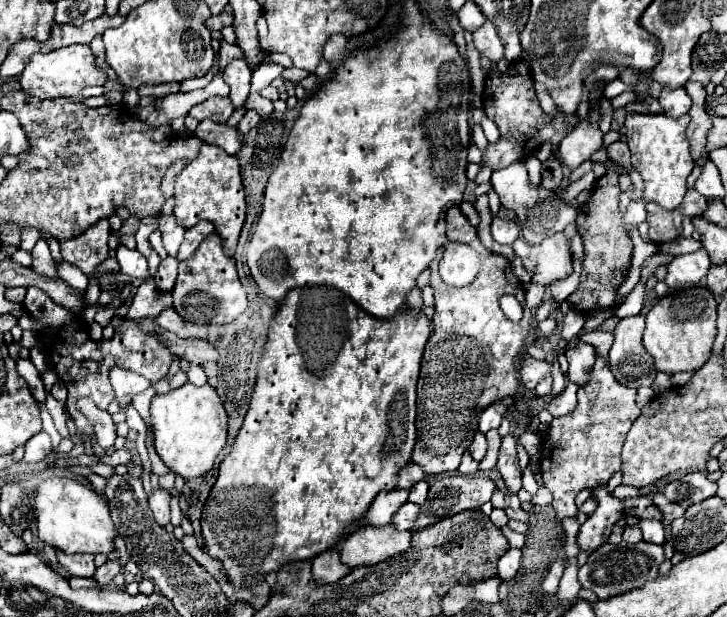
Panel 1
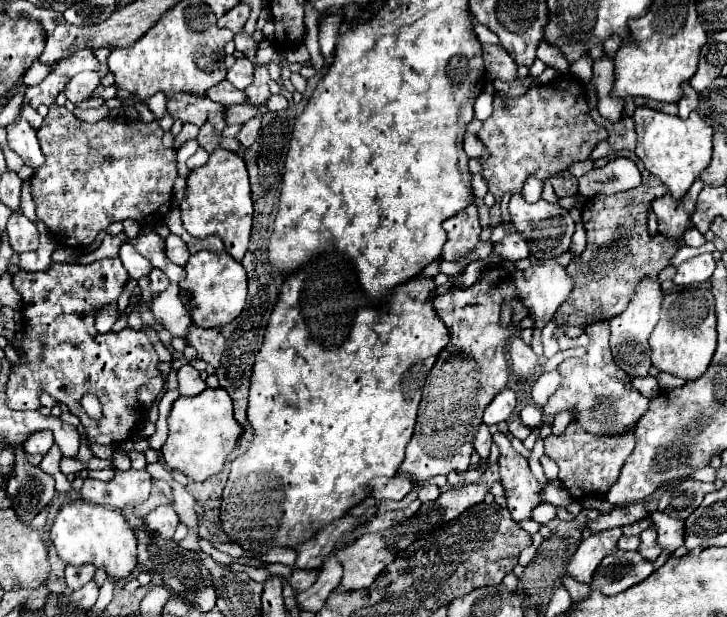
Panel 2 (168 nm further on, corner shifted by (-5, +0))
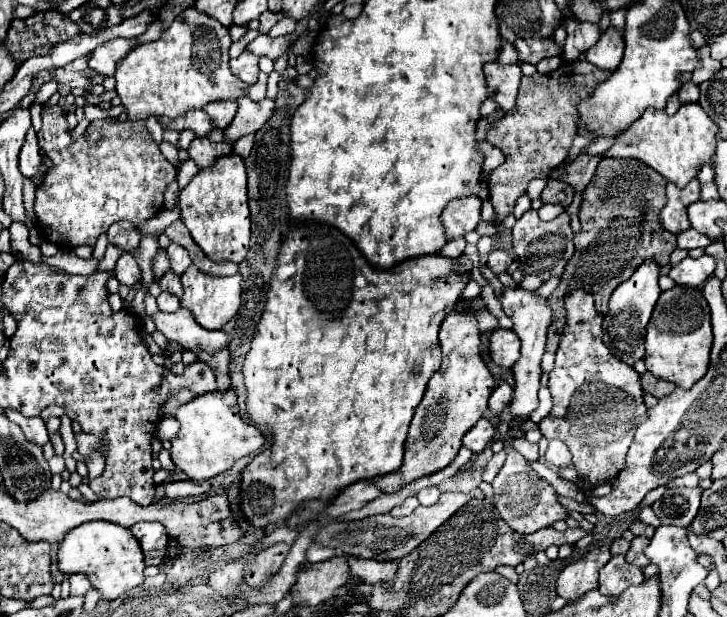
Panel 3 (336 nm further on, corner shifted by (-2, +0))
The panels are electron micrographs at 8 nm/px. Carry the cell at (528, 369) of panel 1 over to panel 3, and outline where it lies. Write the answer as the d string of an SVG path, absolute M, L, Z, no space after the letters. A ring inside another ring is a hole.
M495 329L491 335L491 345L489 345L489 355L495 361L495 365L503 369L511 369L515 361L521 357L521 341L513 331L505 329Z

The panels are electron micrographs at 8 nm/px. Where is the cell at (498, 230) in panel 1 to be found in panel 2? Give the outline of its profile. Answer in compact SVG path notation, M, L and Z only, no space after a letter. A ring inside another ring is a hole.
M510 233L510 235L506 235L500 243L496 243L496 245L492 247L492 251L494 251L500 259L504 259L504 261L518 261L518 259L524 259L524 257L530 255L528 245L526 245L526 241L524 241L524 237L522 237L520 233Z

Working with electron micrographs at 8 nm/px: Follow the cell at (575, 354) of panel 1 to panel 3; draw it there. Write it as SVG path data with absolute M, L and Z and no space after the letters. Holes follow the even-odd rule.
M585 291L569 293L565 305L567 305L567 329L555 353L555 367L549 373L549 391L553 397L553 409L539 423L539 429L547 439L561 439L573 455L575 469L589 481L599 483L603 479L615 477L623 469L627 449L633 441L633 433L639 427L639 423L643 423L645 403L643 403L641 377L633 367L623 365L623 361L613 357L611 351L605 347L603 327L601 327L603 315L595 311L591 293Z

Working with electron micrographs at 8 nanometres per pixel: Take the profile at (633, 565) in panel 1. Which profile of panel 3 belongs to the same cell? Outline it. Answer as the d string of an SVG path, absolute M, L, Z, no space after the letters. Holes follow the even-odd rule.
M613 555L599 571L599 591L603 595L621 595L629 585L639 585L643 579L639 565L631 565L625 555Z

